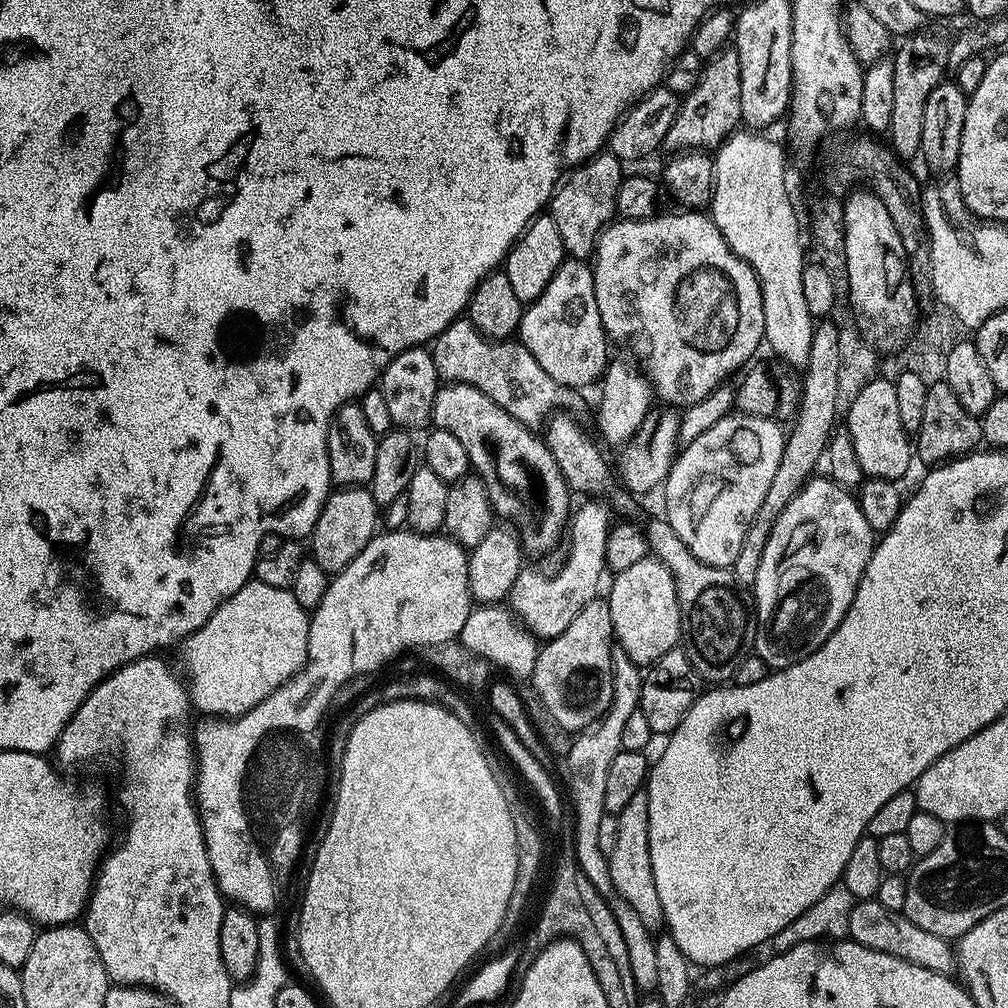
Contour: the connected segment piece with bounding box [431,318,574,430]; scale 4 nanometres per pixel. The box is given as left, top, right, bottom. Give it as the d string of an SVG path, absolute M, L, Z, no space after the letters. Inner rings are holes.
M467 318L455 320L453 324L446 326L446 330L442 330L442 334L436 337L431 353L441 381L469 384L482 390L482 394L505 408L519 424L533 430L539 429L557 406L568 406L564 404L570 403L574 396L573 389L556 384L554 378L550 378L550 374L542 370L525 344L512 338L489 340Z

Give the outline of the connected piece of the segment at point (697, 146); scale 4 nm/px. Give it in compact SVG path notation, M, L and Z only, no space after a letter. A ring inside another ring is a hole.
M721 50L705 64L708 65L704 72L702 68L696 85L683 97L680 115L668 131L667 143L673 144L676 150L715 150L741 123L742 82L738 54L735 50Z

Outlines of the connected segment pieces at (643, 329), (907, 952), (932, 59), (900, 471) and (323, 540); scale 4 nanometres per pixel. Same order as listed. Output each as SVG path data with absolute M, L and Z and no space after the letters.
M684 210L681 216L659 216L649 219L616 218L608 227L602 229L596 239L596 251L591 261L594 292L598 298L598 308L602 314L605 329L615 339L617 336L632 347L631 355L635 357L639 367L651 381L655 395L659 399L661 396L664 402L672 406L689 406L706 398L715 388L723 385L731 372L739 373L753 359L751 356L759 350L760 344L762 348L765 343L764 299L760 290L760 281L756 278L756 271L734 252L716 223L712 221L711 215L700 210Z
M875 898L855 901L853 912L850 914L848 936L867 948L894 954L903 960L910 960L935 972L951 973L958 964L957 953L953 945L952 948L948 945L951 943L945 937L932 934L930 930L924 930L903 912L890 910Z
M920 30L907 37L892 60L894 70L893 117L888 131L888 140L894 153L903 160L919 153L922 123L925 121L926 99L945 79L944 68L949 67L949 41L940 36L931 36L928 30Z
M869 379L858 398L854 398L852 403L847 405L846 431L852 439L858 466L865 477L900 482L907 474L908 467L914 464L914 444L910 433L903 428L895 383L878 379Z
M364 486L337 487L324 503L322 514L312 531L311 559L316 560L324 572L329 574L340 572L346 566L350 566L350 562L354 562L354 558L358 558L362 550L366 550L366 546L377 532L378 505L371 491Z

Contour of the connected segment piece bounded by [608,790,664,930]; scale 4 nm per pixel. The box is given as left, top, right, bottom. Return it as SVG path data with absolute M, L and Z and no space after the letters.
M642 790L626 802L626 806L618 813L618 842L614 845L614 854L608 856L608 869L612 878L615 893L626 898L642 922L646 922L649 930L656 930L664 924L662 902L658 898L658 886L654 886L654 870L650 866L650 830L648 829L648 794Z

